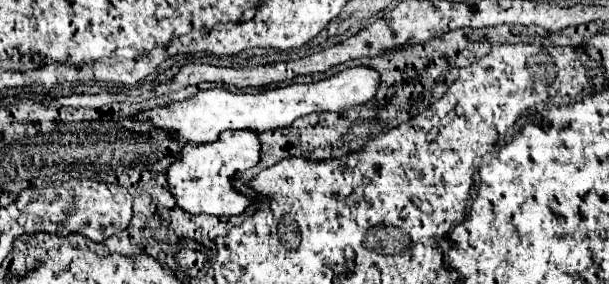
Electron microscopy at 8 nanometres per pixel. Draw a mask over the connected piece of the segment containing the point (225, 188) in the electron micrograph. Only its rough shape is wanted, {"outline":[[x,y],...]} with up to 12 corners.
{"outline":[[259,132],[187,144],[167,172],[189,214],[243,214],[233,176],[259,164]]}

